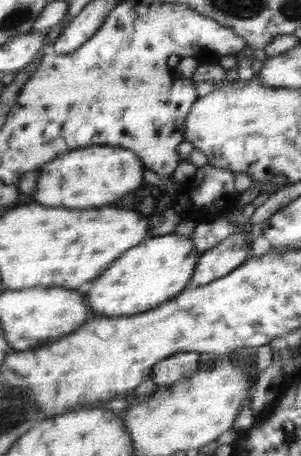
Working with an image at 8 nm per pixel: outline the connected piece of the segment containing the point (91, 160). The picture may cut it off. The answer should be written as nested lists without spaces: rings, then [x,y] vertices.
[[[91,146],[58,155],[50,163],[46,163],[39,173],[38,189],[32,199],[42,205],[52,207],[68,207],[81,210],[111,205],[117,199],[122,199],[126,193],[134,193],[145,186],[145,166],[134,153],[120,146]]]

